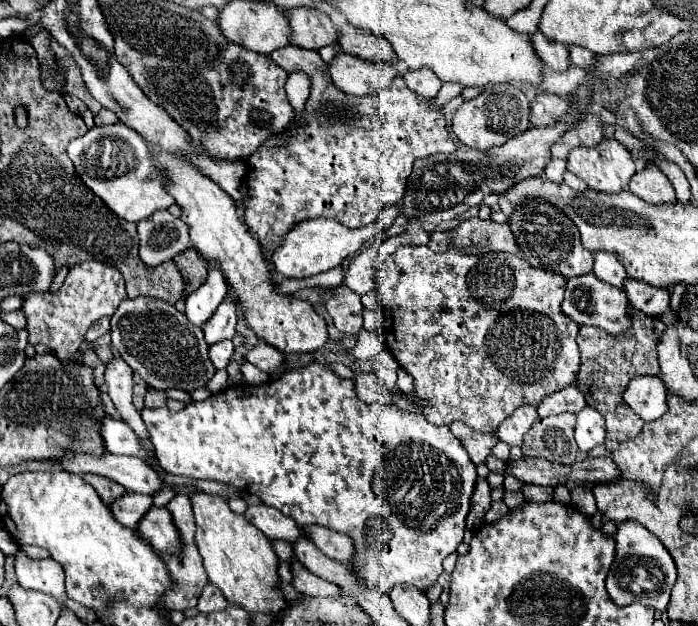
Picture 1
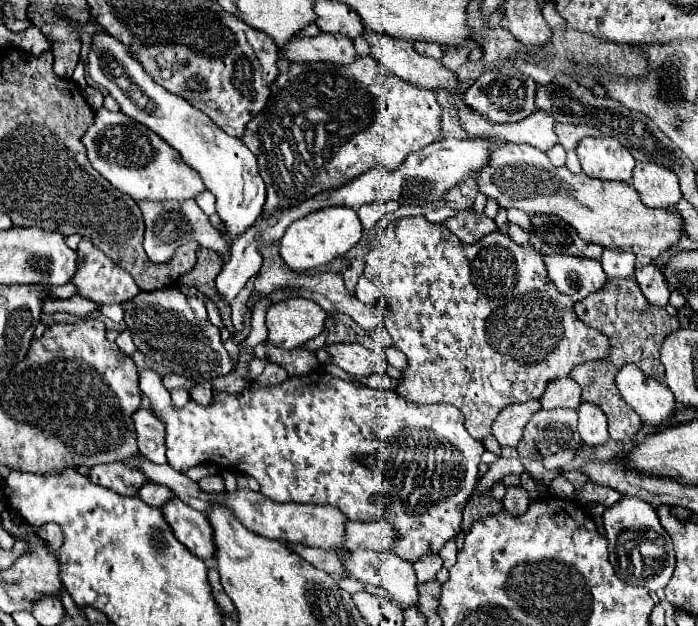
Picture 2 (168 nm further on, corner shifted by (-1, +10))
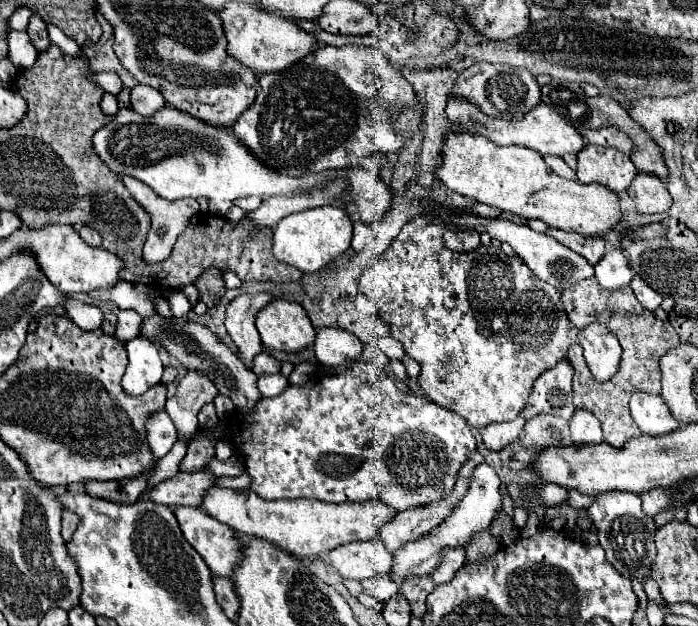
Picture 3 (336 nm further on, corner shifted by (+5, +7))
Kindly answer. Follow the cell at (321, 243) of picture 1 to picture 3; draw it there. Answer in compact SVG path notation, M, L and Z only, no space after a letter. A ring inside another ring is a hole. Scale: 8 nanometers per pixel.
M321 206L283 218L273 232L273 254L277 260L299 268L301 272L315 272L331 264L351 246L353 222L345 210L335 206Z

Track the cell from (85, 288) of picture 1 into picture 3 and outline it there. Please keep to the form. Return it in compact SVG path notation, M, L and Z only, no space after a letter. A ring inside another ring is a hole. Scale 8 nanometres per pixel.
M81 228L81 230L79 230L79 236L81 236L89 246L93 246L93 248L101 246L101 236L99 236L93 228Z

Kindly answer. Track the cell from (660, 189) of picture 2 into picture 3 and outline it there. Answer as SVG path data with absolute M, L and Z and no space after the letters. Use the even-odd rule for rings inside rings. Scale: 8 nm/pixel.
M637 172L629 186L629 196L637 210L643 214L661 214L671 208L671 194L657 176L647 172Z

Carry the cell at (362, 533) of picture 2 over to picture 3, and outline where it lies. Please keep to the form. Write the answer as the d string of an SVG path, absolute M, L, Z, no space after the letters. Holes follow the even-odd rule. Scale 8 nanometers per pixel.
M475 452L463 464L453 490L443 500L427 504L423 508L411 508L407 512L397 512L397 516L393 516L393 520L389 520L389 524L385 524L385 528L381 528L379 532L379 540L385 544L385 548L393 554L397 552L397 548L401 548L401 544L415 540L415 536L425 536L429 528L435 528L437 524L441 524L441 520L445 520L445 516L449 516L449 512L453 512L453 508L467 494L471 472L481 462L483 462L483 456Z

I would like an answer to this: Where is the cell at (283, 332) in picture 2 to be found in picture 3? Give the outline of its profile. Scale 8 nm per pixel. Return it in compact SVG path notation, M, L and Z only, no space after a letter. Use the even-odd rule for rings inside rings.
M275 300L273 304L267 304L257 314L255 324L263 346L271 350L297 352L311 346L315 340L315 328L305 308L297 302Z

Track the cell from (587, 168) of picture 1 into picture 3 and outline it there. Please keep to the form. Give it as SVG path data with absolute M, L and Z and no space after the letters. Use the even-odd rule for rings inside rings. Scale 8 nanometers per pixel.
M585 146L577 154L577 180L585 184L603 184L613 192L623 192L635 178L637 168L617 148Z

